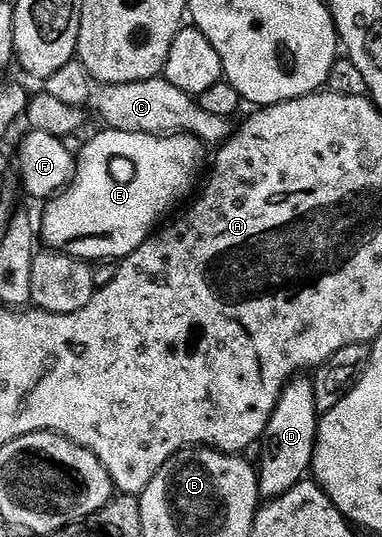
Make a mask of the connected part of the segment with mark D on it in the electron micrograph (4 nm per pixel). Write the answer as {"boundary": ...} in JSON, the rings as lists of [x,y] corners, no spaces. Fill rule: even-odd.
{"boundary":[[[297,376],[284,387],[264,429],[264,437],[258,443],[261,499],[271,500],[282,496],[309,477],[312,469],[312,453],[316,450],[317,429],[318,411],[314,404],[311,377]]]}

